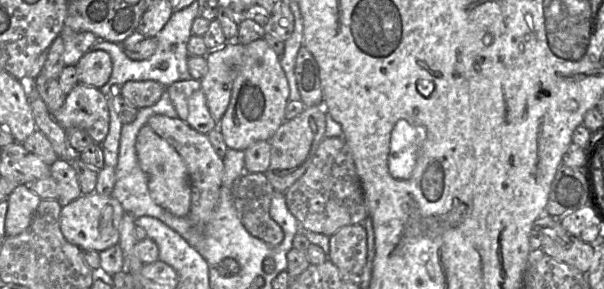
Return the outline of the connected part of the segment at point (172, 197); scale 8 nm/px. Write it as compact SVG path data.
M147 124L139 130L135 147L139 164L147 175L148 189L154 202L176 216L187 216L191 207L190 178L186 164L176 149Z

